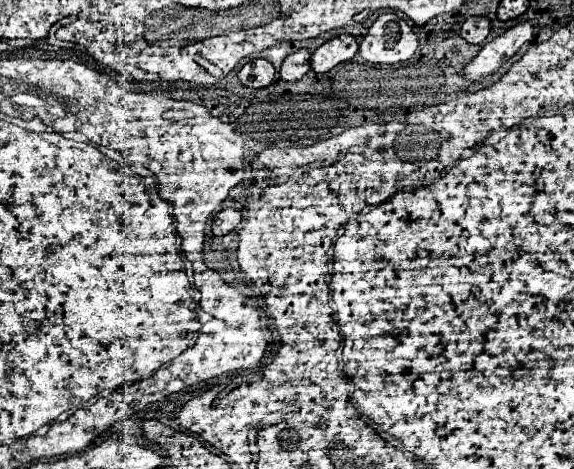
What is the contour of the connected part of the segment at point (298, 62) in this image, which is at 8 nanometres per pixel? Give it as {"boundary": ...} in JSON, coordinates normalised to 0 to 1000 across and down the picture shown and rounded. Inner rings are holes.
{"boundary":[[[531,104],[507,113],[507,117],[493,130],[493,139],[490,139],[490,147],[486,147],[490,168],[493,168],[493,173],[503,173],[503,177],[521,173],[521,168],[538,151],[538,143],[542,143],[538,130],[542,130],[542,113],[531,109]]]}

